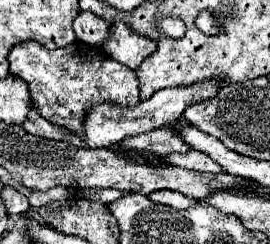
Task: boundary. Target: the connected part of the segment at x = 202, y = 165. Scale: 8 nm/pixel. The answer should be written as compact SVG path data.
M189 150L183 154L169 154L169 156L163 156L163 160L173 166L189 168L189 170L197 170L197 172L209 172L209 174L223 172L223 168L217 162L213 162L207 154L197 152L197 150Z

